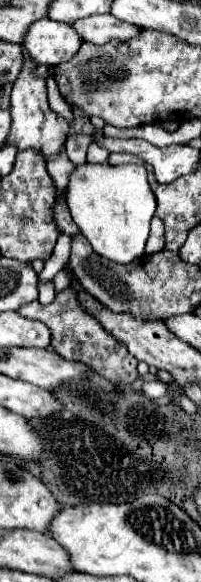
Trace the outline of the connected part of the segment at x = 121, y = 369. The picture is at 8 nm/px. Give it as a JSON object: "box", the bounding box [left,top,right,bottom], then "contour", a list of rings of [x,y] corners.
{"box":[17,289,139,385],"contour":[[[65,289],[63,293],[59,293],[55,297],[55,301],[47,307],[43,307],[39,301],[33,301],[33,303],[27,303],[25,307],[17,309],[17,313],[21,313],[23,317],[37,319],[37,321],[45,323],[51,329],[51,335],[53,335],[53,349],[61,357],[65,357],[69,361],[87,363],[101,377],[105,377],[113,383],[131,385],[139,377],[137,359],[133,359],[133,355],[129,355],[127,347],[123,343],[119,343],[113,335],[109,335],[95,317],[91,317],[89,313],[85,313],[79,307],[77,299],[75,299],[75,293],[71,289]]]}

